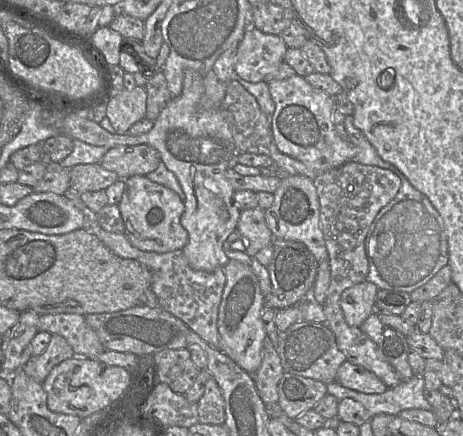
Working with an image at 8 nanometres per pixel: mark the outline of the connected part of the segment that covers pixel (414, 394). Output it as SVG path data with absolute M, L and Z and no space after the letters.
M413 376L395 387L389 387L381 394L365 394L351 390L334 381L327 384L329 395L339 401L351 398L360 402L369 412L371 418L377 414L398 415L407 409L432 411L432 406L424 397L424 379Z

